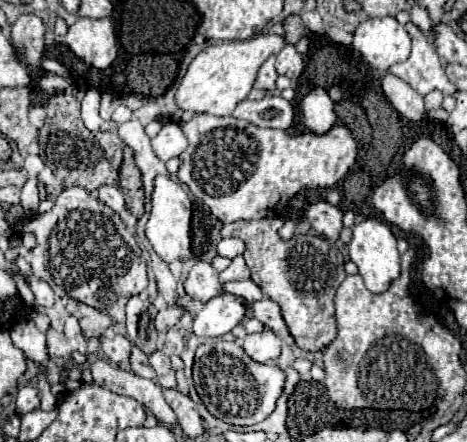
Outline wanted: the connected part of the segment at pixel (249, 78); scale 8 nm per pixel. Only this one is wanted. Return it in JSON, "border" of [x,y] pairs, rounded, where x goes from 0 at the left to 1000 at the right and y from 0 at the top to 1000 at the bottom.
{"border":[[[552,79],[552,84],[527,88],[527,93],[484,93],[484,97],[463,97],[463,102],[441,106],[407,143],[407,152],[377,206],[377,238],[390,251],[450,256],[463,265],[497,260],[501,242],[518,224],[531,219],[557,147],[582,120],[600,120],[608,102],[612,102],[608,88],[595,79]]]}

